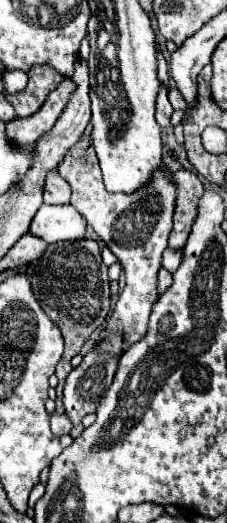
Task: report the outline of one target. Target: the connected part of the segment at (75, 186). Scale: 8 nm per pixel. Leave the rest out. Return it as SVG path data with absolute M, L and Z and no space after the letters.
M85 136L65 154L65 160L59 164L59 174L71 186L71 206L87 220L87 224L99 234L99 238L111 248L123 266L127 284L117 300L113 314L107 320L107 328L99 334L95 346L113 354L121 354L147 332L147 320L157 300L157 272L161 268L161 254L167 248L167 238L173 226L175 184L171 176L161 170L145 190L135 194L107 192L101 180L101 170L91 138Z

